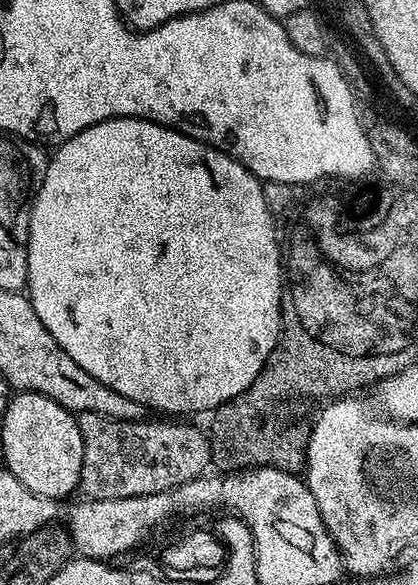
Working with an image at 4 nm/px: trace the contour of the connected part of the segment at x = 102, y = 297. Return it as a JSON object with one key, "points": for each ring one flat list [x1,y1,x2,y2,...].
{"points":[[112,117,79,131,79,135,61,142,52,150,47,175,43,175,43,183,33,199,32,207,31,219,29,220,29,239,23,246,27,255,27,279,29,280,27,296,29,302,35,307,35,315,39,315,43,327,47,327,47,331,51,331,55,343,59,343,59,347,63,347,63,351,67,351,67,355,71,355,71,359,75,359,75,363,79,363,79,367,83,367,83,371,87,371,87,375,95,375,95,379,99,379,99,383,107,383,107,387,111,387,111,391,119,391,119,395,127,395,127,399,135,399,135,403,143,403,146,410,158,409,161,412,158,414,161,415,189,415,185,413,205,412,208,414,210,411,218,409,223,403,235,399,235,395,247,391,251,387,251,383,255,383,255,379,263,371,271,351,277,346,277,341,281,337,283,249,279,244,279,233,275,228,274,214,267,211,267,202,263,199,262,182,233,154,225,153,202,141,196,141,193,137,183,135,178,129,171,129,167,125,157,125,154,121,144,121,142,117]]}

